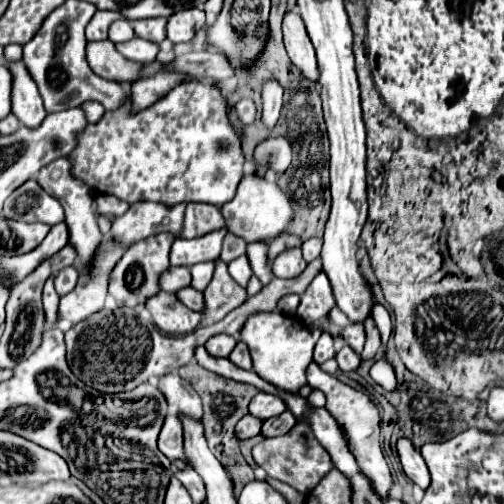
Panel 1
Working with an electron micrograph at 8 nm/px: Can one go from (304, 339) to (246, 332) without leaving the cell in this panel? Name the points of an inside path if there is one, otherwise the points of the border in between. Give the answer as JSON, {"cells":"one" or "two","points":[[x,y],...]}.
{"cells":"one","points":[[292,340]]}

